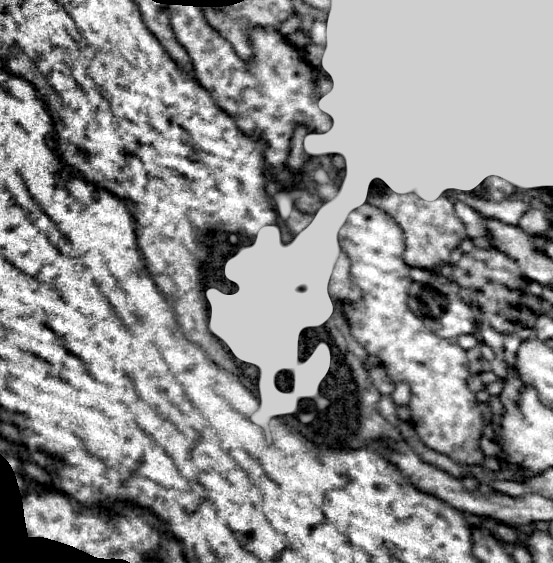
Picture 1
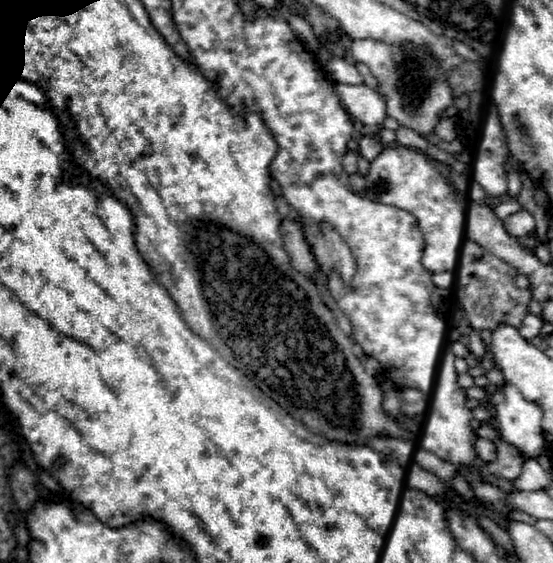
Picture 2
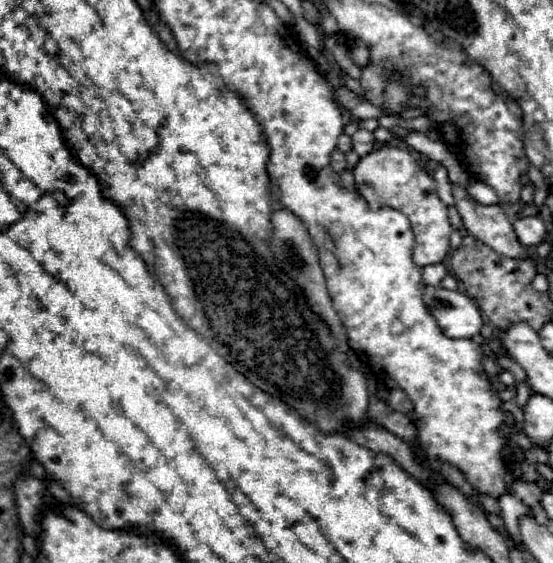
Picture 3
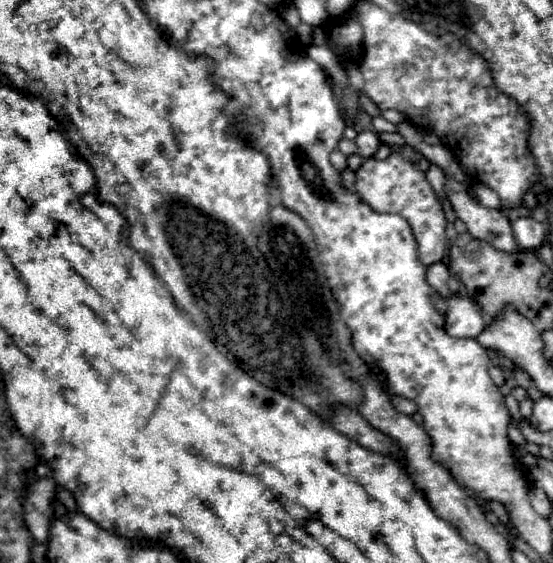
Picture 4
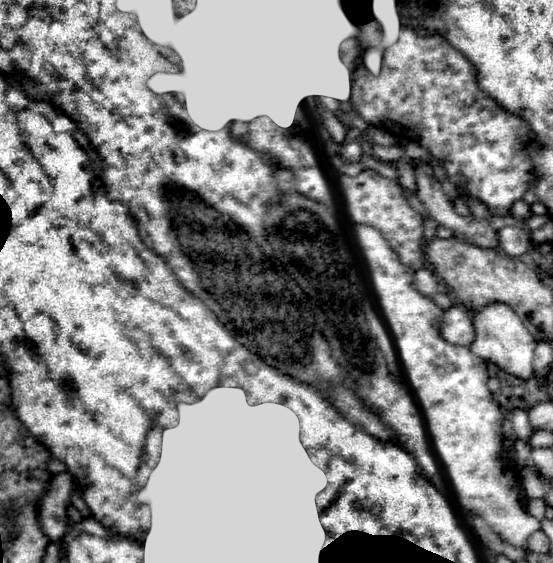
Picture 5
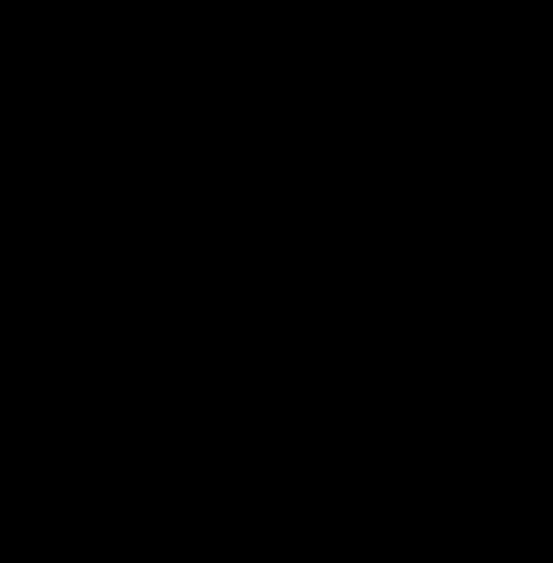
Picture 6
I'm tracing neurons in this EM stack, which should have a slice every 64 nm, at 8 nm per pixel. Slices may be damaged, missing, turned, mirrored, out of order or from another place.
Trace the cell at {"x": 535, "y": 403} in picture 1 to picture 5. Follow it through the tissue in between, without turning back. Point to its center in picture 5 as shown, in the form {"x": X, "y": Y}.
{"x": 549, "y": 416}

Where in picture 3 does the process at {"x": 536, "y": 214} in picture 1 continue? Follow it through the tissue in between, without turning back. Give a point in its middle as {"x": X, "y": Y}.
{"x": 530, "y": 231}

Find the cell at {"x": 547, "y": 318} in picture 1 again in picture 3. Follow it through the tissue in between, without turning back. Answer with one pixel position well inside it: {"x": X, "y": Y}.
{"x": 551, "y": 336}

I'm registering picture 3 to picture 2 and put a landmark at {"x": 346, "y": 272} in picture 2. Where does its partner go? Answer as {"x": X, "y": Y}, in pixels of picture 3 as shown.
{"x": 339, "y": 270}

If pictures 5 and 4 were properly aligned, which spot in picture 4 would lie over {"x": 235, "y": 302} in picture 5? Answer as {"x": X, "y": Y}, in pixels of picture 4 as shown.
{"x": 219, "y": 309}

